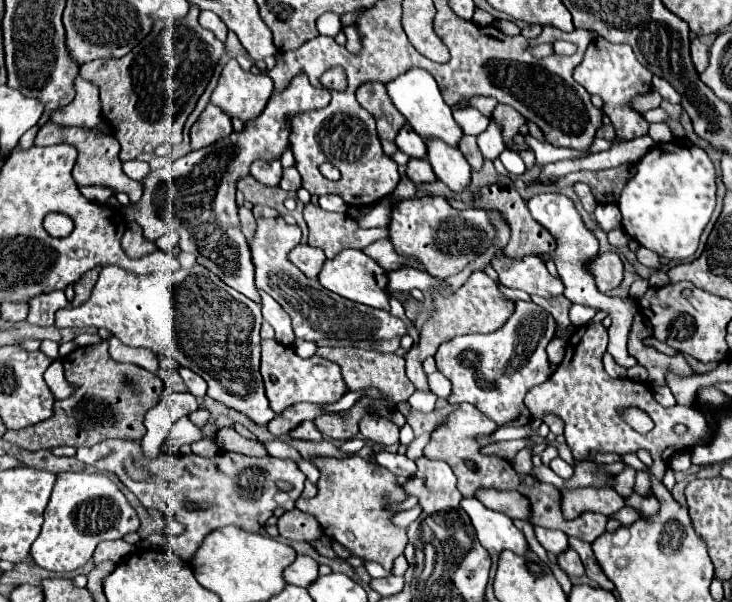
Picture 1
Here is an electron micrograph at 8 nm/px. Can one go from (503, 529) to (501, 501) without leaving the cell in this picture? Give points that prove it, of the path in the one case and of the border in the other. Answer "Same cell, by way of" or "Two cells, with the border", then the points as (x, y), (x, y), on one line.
Two cells, with the border (474, 497), (480, 500), (487, 508), (502, 512), (513, 519)

